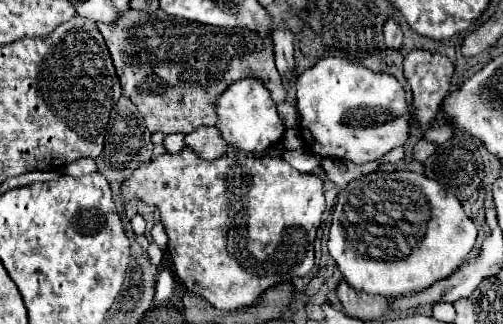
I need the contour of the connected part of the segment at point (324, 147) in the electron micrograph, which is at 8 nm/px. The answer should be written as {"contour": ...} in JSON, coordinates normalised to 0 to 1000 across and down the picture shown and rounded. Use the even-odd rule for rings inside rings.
{"contour":[[[638,179],[622,210],[606,216],[590,241],[590,333],[598,358],[598,420],[606,432],[606,457],[642,488],[690,494],[702,506],[753,494],[773,463],[801,451],[813,432],[821,383],[821,333],[813,327],[805,278],[785,235],[769,222],[742,222],[686,179]]]}

